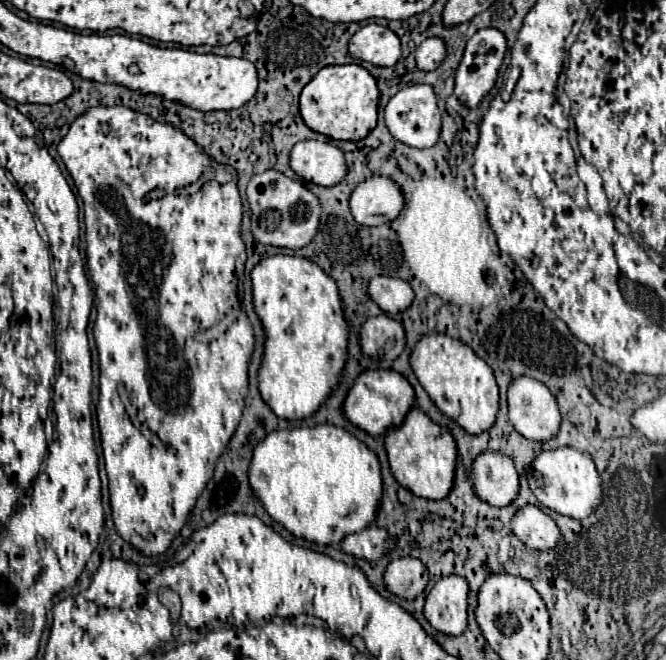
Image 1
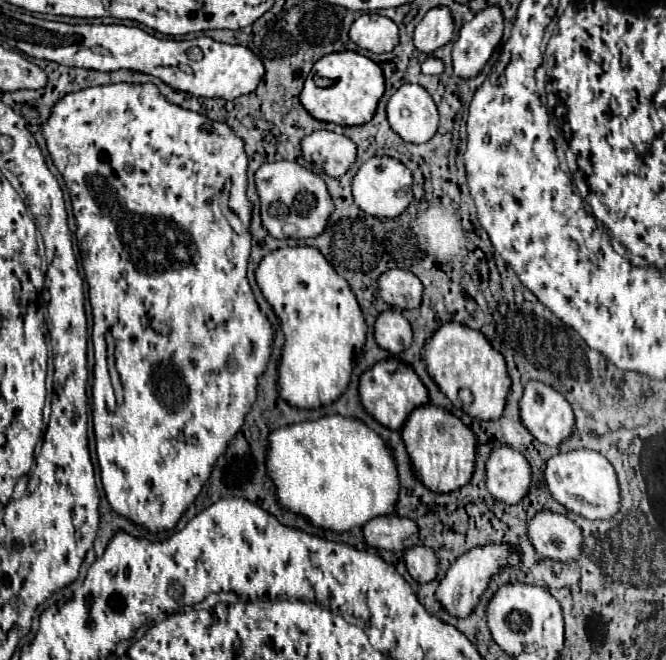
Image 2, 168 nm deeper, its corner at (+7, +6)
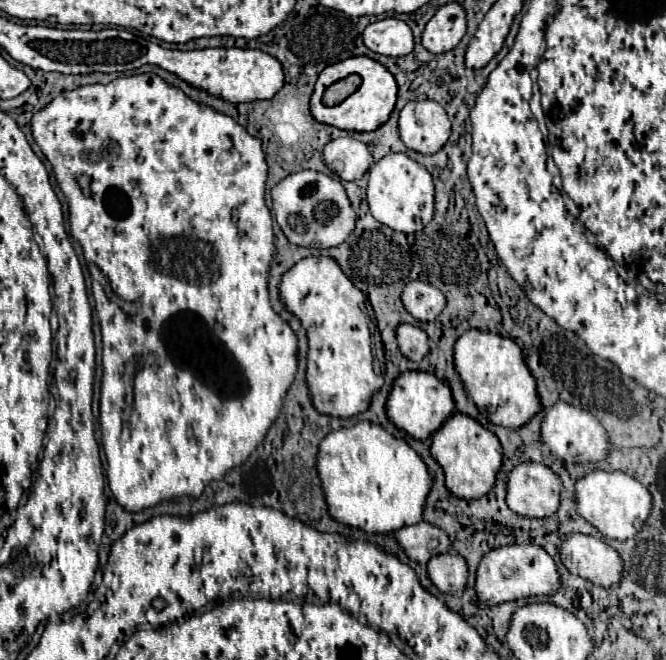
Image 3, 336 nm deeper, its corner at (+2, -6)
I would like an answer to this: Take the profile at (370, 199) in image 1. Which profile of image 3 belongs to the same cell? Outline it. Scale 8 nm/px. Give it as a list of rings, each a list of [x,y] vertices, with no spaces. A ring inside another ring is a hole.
[[[388,154],[370,168],[368,180],[368,208],[370,214],[384,226],[396,232],[418,232],[434,214],[434,182],[428,170],[406,154]]]

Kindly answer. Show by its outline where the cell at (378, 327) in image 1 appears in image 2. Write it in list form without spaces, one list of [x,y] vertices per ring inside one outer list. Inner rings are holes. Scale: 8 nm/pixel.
[[[401,310],[383,312],[375,322],[375,340],[381,348],[401,354],[411,346],[413,332],[409,320],[401,314]]]

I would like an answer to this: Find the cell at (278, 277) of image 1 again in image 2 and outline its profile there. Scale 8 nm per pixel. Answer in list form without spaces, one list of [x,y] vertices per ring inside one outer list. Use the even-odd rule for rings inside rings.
[[[289,246],[273,250],[261,260],[255,276],[263,296],[281,318],[281,326],[285,332],[285,348],[279,364],[281,396],[285,396],[285,400],[289,400],[289,404],[297,408],[319,408],[337,402],[349,386],[355,368],[355,350],[361,350],[365,346],[365,336],[367,336],[367,324],[363,312],[347,280],[339,276],[333,270],[333,266],[327,262],[327,258],[313,246],[293,246],[293,248]]]

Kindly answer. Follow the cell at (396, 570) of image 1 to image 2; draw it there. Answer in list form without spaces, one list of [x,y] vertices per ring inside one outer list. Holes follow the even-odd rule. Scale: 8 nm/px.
[[[421,544],[409,548],[409,552],[405,552],[405,564],[407,564],[409,574],[421,584],[433,582],[437,578],[439,560],[437,560],[433,548],[427,548]]]

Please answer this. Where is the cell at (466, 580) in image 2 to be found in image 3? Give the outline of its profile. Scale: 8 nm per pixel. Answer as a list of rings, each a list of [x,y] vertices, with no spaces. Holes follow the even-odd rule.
[[[508,544],[502,548],[494,548],[486,556],[482,556],[476,570],[476,584],[474,584],[476,600],[474,602],[480,608],[492,608],[508,600],[554,594],[558,586],[560,586],[560,576],[558,576],[556,564],[546,554],[544,548],[534,544],[528,544],[528,546]]]

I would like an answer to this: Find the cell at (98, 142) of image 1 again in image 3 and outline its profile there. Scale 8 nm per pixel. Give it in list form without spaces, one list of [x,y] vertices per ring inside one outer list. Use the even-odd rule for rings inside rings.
[[[156,74],[122,76],[122,78],[116,78],[114,82],[110,82],[110,84],[106,84],[106,86],[104,86],[104,84],[94,84],[94,86],[80,86],[80,88],[76,88],[76,90],[72,90],[72,92],[62,92],[62,94],[60,94],[58,98],[54,98],[44,110],[40,110],[40,112],[34,114],[34,118],[32,118],[32,136],[34,136],[36,144],[40,146],[42,154],[44,154],[44,156],[48,158],[48,162],[52,164],[54,174],[56,174],[56,180],[72,180],[72,182],[76,182],[74,190],[70,190],[70,194],[66,194],[66,198],[68,198],[68,204],[70,204],[70,234],[80,242],[80,246],[82,246],[82,250],[84,250],[84,258],[86,258],[88,262],[94,262],[94,264],[102,270],[102,274],[106,276],[106,286],[111,290],[110,298],[116,294],[116,296],[122,298],[124,302],[130,302],[130,304],[136,306],[136,314],[130,316],[130,314],[126,314],[116,302],[110,302],[110,300],[108,300],[105,288],[101,283],[94,282],[92,284],[92,293],[95,300],[95,313],[100,326],[102,326],[102,340],[104,340],[104,352],[102,352],[102,368],[104,368],[104,376],[102,376],[102,398],[100,398],[99,404],[99,422],[100,430],[102,430],[102,439],[100,439],[100,443],[106,455],[108,469],[106,469],[105,473],[108,486],[110,487],[110,490],[112,490],[112,494],[114,494],[114,500],[116,500],[126,512],[142,512],[142,510],[146,510],[146,508],[150,508],[150,506],[162,504],[164,500],[180,500],[180,498],[184,498],[184,496],[186,496],[186,498],[198,498],[210,480],[220,480],[226,472],[230,472],[232,468],[244,464],[244,462],[248,460],[250,452],[264,440],[268,428],[272,426],[272,422],[276,420],[276,416],[278,416],[278,412],[280,412],[282,396],[286,394],[288,386],[292,384],[294,374],[296,374],[296,364],[298,364],[298,360],[296,360],[296,350],[298,350],[298,346],[296,346],[296,336],[294,336],[292,328],[290,328],[290,326],[288,326],[288,324],[286,324],[274,310],[272,310],[272,306],[270,306],[270,298],[268,298],[268,288],[266,288],[266,282],[268,282],[268,266],[270,266],[270,260],[272,260],[272,254],[274,254],[274,232],[272,232],[270,210],[268,210],[266,204],[264,204],[264,184],[266,184],[268,166],[266,166],[266,160],[264,160],[262,142],[260,142],[258,138],[250,136],[250,134],[248,134],[240,124],[236,124],[230,116],[224,116],[224,114],[220,114],[220,112],[216,112],[216,110],[212,110],[212,108],[206,108],[206,106],[200,106],[200,104],[192,102],[192,100],[186,98],[180,90],[176,90],[176,88],[170,86],[170,84],[166,84],[166,82],[164,82],[162,78],[158,78]],[[234,150],[236,150],[236,158],[234,158],[234,154],[232,154]],[[106,156],[108,156],[108,160],[106,160]],[[164,200],[168,200],[168,202],[164,202]],[[178,312],[182,312],[182,314],[178,314]],[[192,312],[194,312],[194,314],[192,314]],[[174,314],[176,314],[176,316],[174,316]],[[172,316],[174,316],[174,318],[172,318]],[[168,318],[172,318],[170,324],[168,324],[168,328],[160,328]],[[204,322],[206,322],[206,324],[204,324]],[[208,326],[210,326],[212,330],[210,330]],[[212,332],[214,332],[214,334],[212,334]],[[150,356],[154,356],[158,362],[156,362],[156,364],[144,364],[144,366],[140,366],[140,368],[136,370],[136,376],[134,376],[134,414],[130,414],[132,418],[128,418],[128,426],[124,426],[124,424],[122,424],[122,410],[124,410],[124,382],[122,382],[122,368],[124,368],[124,364],[126,364],[128,360],[132,360],[132,358],[150,358]],[[180,368],[182,368],[182,370],[180,370]],[[190,374],[194,374],[196,378],[192,378]],[[192,382],[194,382],[194,384],[192,384]]]

